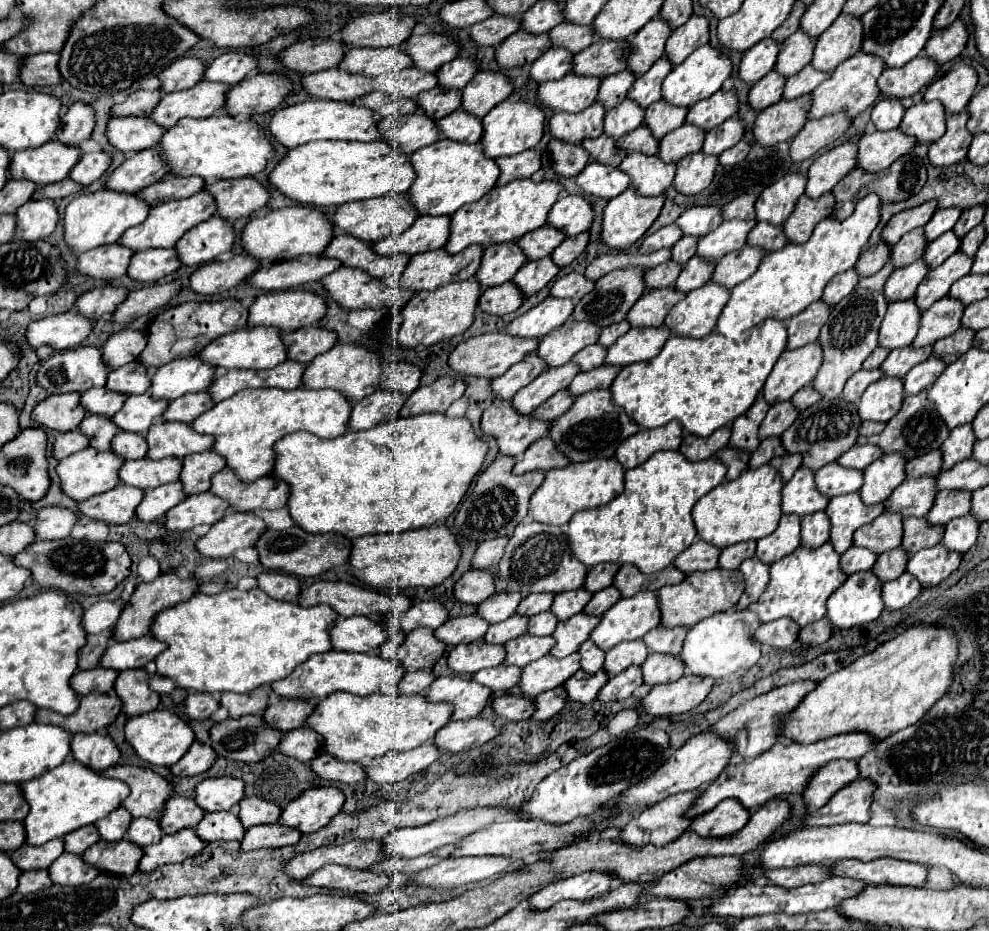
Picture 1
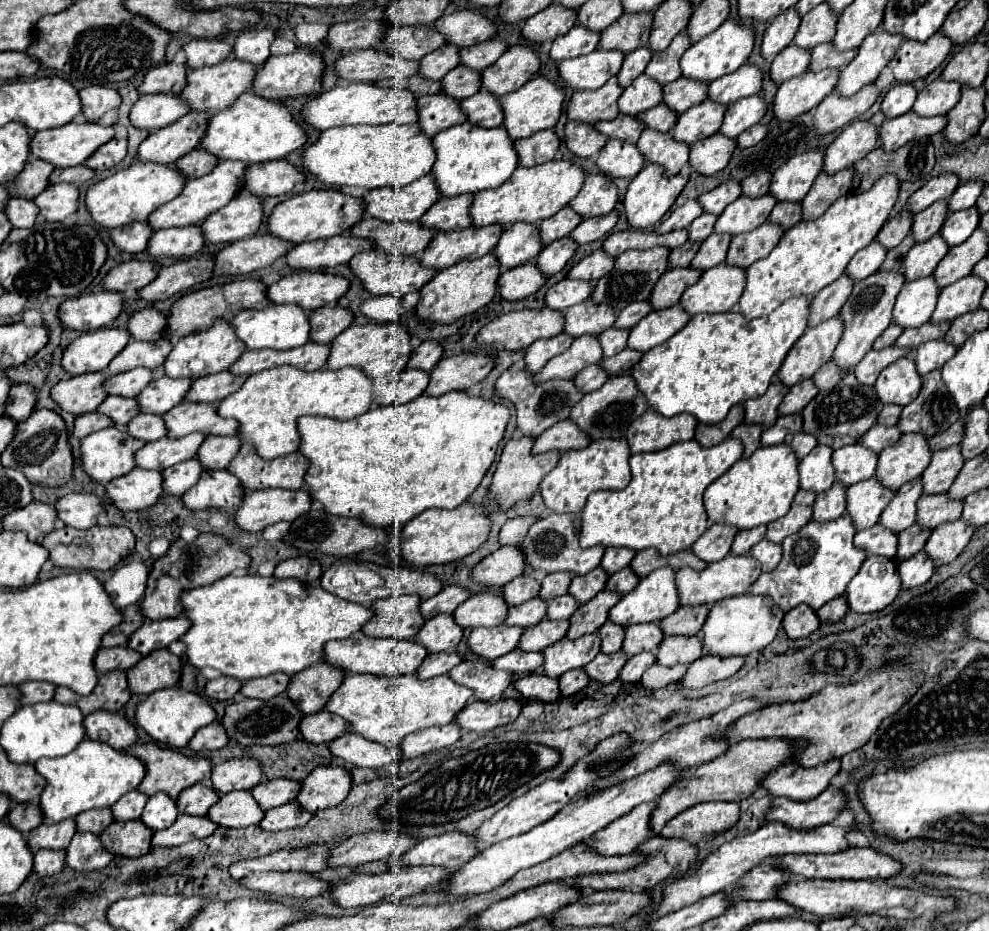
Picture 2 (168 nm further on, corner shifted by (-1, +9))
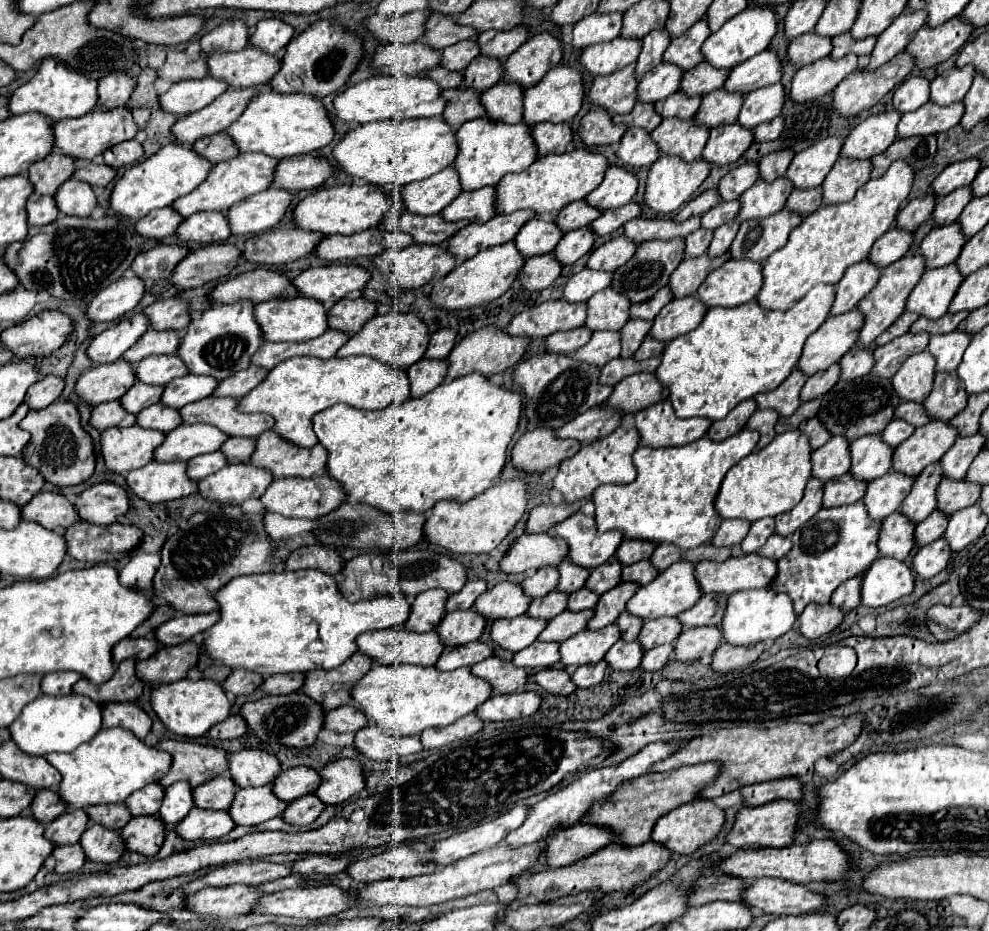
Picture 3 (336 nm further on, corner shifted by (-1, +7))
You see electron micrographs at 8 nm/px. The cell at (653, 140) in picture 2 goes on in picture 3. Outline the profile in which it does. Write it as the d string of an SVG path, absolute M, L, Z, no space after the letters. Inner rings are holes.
M665 118L651 132L651 136L659 144L663 154L675 154L681 156L685 162L693 162L701 156L707 144L709 128L701 128L699 124L693 124L693 118L691 120Z

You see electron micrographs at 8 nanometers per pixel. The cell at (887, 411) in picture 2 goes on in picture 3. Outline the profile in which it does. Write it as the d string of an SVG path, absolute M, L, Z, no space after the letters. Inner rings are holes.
M901 402L897 406L895 418L903 418L913 426L923 426L929 422L929 416L925 416L925 408L921 408L921 404L917 402Z

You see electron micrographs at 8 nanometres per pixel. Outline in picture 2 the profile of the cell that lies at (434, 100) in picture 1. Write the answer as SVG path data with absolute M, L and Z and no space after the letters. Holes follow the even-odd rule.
M457 66L441 80L441 84L443 84L445 96L451 96L453 100L463 100L463 98L469 98L479 92L481 74L465 68L465 66Z

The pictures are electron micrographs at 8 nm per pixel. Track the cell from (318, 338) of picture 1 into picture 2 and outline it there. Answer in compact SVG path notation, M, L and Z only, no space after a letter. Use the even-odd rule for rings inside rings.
M325 306L317 308L309 316L311 324L311 342L317 344L331 344L337 334L341 334L353 322L353 314L339 306Z

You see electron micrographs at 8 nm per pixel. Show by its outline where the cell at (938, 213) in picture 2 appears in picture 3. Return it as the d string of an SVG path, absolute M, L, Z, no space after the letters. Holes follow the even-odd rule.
M971 186L957 188L951 194L939 198L937 206L935 206L935 212L933 212L935 224L937 226L947 226L947 224L955 222L959 218L959 214L963 212L963 208L971 202L971 198L973 198Z

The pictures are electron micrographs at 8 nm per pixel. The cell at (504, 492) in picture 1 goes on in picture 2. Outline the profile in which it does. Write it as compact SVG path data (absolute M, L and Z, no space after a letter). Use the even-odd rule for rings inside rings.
M517 438L517 440L509 440L501 452L501 460L497 464L497 470L493 474L491 486L489 486L489 498L501 508L501 510L509 510L511 506L515 506L521 500L527 500L533 496L535 488L539 486L539 482L543 480L545 474L549 474L557 460L559 460L559 452L545 452L539 456L531 454L533 448L533 438Z

